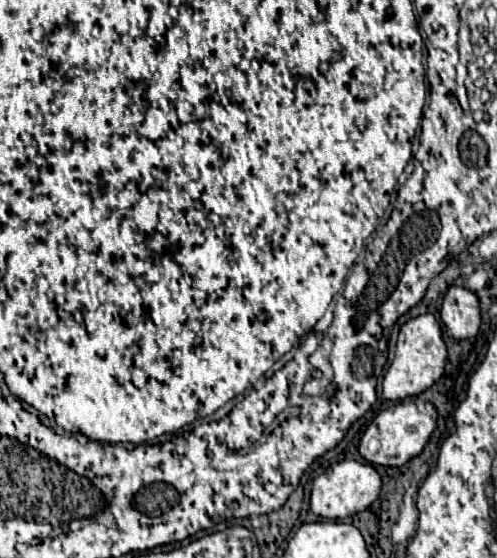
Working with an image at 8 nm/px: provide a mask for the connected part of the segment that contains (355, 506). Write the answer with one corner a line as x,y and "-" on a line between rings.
340,461
327,468
320,477
314,479
310,507
316,515
326,519
344,519
354,513
368,509
380,495
382,479
372,465
360,461

